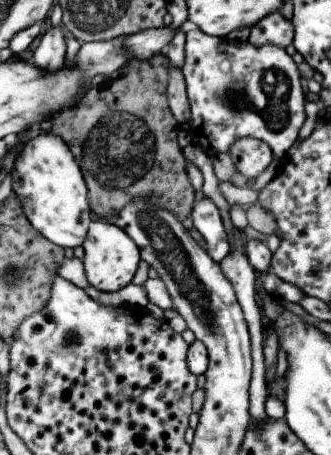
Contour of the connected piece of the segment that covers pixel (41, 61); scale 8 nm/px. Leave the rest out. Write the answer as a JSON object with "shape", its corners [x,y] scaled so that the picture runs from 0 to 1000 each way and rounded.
{"shape":[[[190,53],[157,57],[130,75],[118,101],[106,105],[100,136],[133,156],[166,158],[193,143],[196,101],[215,75]]]}

